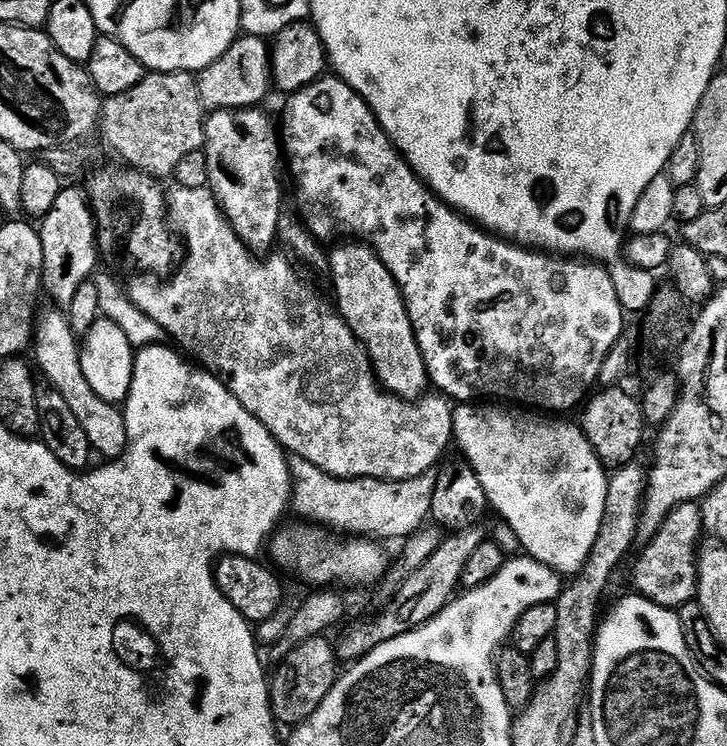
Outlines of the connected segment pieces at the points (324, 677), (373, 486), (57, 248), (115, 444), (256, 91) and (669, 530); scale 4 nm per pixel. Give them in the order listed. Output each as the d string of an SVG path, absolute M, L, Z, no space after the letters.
M315 636L306 642L299 644L290 655L285 656L280 668L270 680L270 691L272 693L273 711L276 713L277 721L289 728L297 727L312 717L314 712L322 706L322 702L338 679L338 652L328 638Z
M299 458L293 459L290 467L295 511L297 508L302 515L313 516L317 520L313 521L325 529L337 528L356 538L383 538L388 541L395 536L403 537L409 531L408 520L416 516L418 496L415 491L410 494L392 492L392 488L382 486L382 480L343 480L342 477L326 474L318 466Z
M91 203L84 207L84 214L72 214L68 218L58 218L58 230L54 234L48 234L50 238L46 238L46 225L41 223L38 228L40 241L42 242L42 254L44 255L44 282L43 291L48 292L57 300L60 306L68 306L71 304L75 296L75 292L80 286L87 281L89 277L97 271L96 263L99 262L100 256L96 253L98 249L98 229L94 223L94 213Z
M60 312L43 313L35 325L32 343L35 365L48 378L50 386L68 402L76 420L84 428L92 450L97 455L102 454L103 459L119 459L126 453L130 443L127 417L117 405L102 400L88 384L82 372L79 339L73 334L69 317Z
M245 34L237 36L234 43L226 50L226 54L222 54L212 65L199 73L200 97L205 109L221 112L224 108L252 108L263 105L265 103L263 100L268 96L268 90L270 92L273 87L273 62L269 52L270 44L267 39Z
M693 502L678 506L664 519L663 526L656 531L652 539L643 545L644 553L636 560L636 588L640 591L637 593L643 599L653 600L655 604L661 604L663 608L673 610L679 610L686 602L697 599L698 585L700 583L698 549L701 547L700 535L704 532L704 518L706 522L705 513L699 503Z

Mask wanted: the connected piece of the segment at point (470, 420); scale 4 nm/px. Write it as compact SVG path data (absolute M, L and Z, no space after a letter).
M472 402L461 403L452 413L455 447L464 451L463 459L478 474L491 511L496 511L512 527L513 534L524 547L521 549L532 559L550 566L565 577L575 577L590 558L602 528L609 473L577 425L575 428L572 424L563 424L560 421L563 419L549 418L532 410L504 407L508 408L475 408Z

